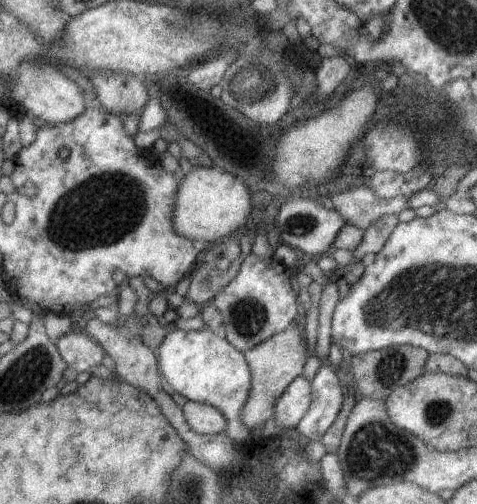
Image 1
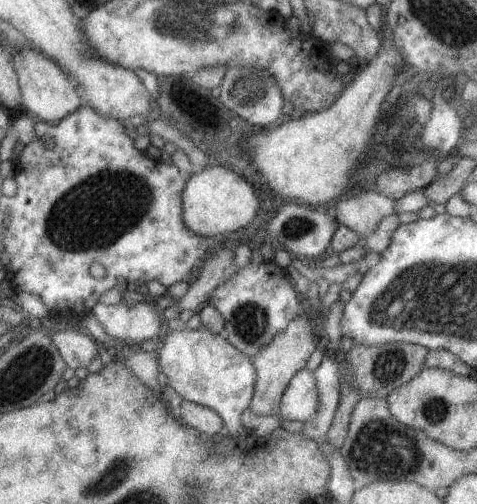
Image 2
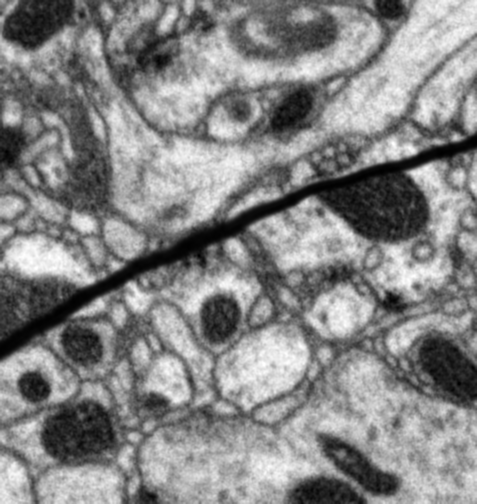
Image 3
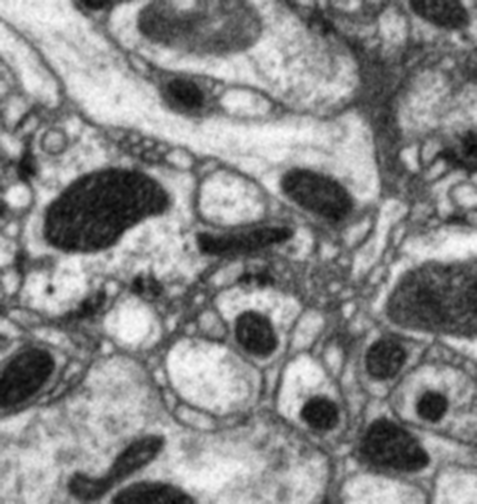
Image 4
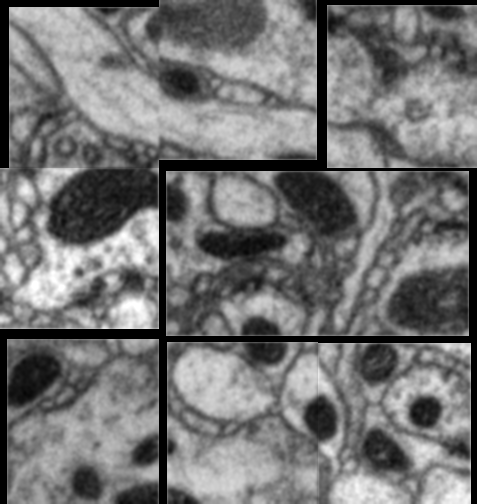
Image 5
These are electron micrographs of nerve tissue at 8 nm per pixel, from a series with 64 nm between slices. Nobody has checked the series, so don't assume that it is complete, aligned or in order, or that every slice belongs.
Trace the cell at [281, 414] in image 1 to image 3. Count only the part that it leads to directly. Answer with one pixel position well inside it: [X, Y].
[167, 386]

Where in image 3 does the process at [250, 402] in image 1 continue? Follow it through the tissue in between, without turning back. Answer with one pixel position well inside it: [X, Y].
[168, 324]

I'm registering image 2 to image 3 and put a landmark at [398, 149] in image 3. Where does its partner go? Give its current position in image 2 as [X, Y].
[84, 134]

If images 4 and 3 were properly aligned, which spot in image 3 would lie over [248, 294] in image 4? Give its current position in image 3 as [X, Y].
[222, 281]

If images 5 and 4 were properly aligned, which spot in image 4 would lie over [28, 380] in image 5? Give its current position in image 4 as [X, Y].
[22, 377]

